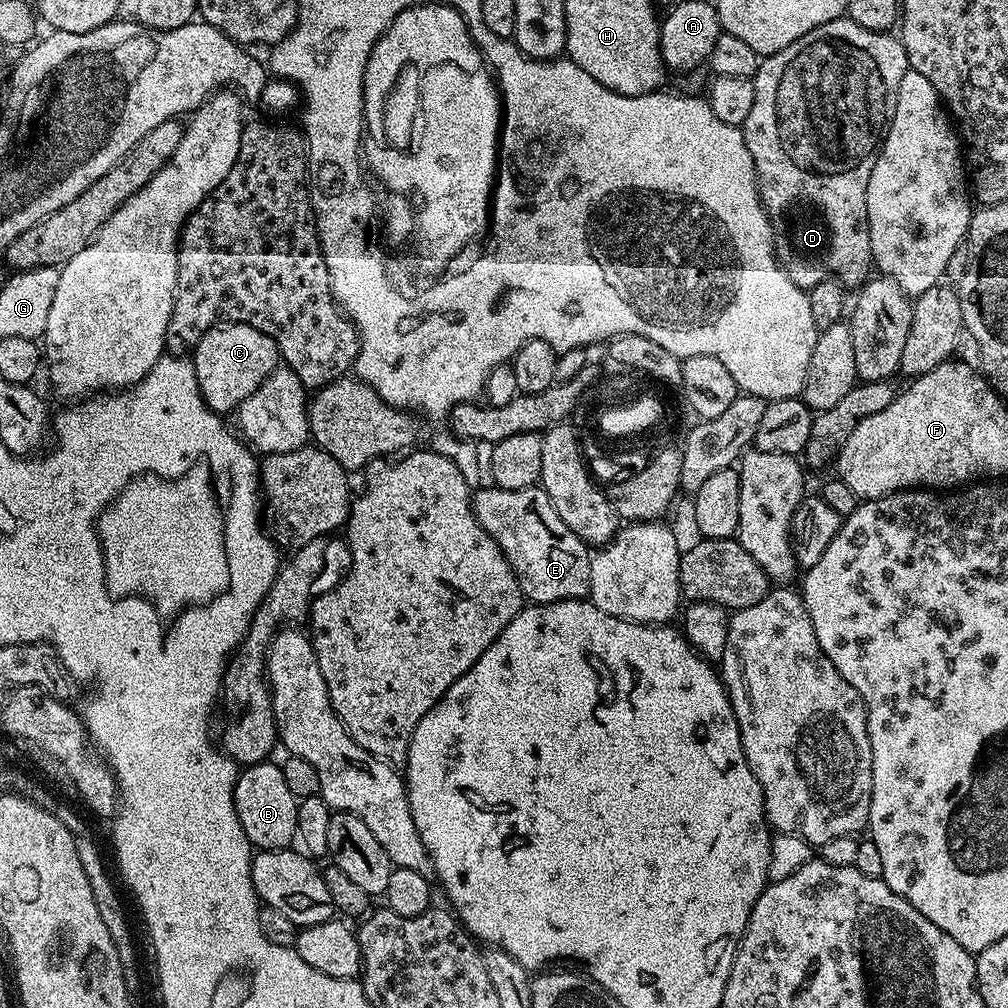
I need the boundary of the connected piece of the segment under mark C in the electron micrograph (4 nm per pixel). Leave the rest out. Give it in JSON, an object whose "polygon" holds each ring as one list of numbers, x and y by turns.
{"polygon":[[221,324,202,334,190,359,196,371,204,405,211,412,232,414,276,369,280,352,276,343,266,334,262,334,262,330,254,330,254,326]]}

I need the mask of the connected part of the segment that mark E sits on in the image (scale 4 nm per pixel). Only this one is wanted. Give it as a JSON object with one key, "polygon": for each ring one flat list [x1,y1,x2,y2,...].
{"polygon":[[495,486,487,487,481,487,479,489,481,492,477,491,473,495,472,512,476,515,476,520,482,526,482,530,486,530,486,534,490,534,494,538,494,542,498,542,502,554,508,559,512,569,516,571,516,577,520,583,520,589,525,601,533,604,553,604,554,602,562,602,563,600,585,599,588,596,588,587,590,586,590,562,592,561,593,553,590,551,589,545,584,544,582,538,578,538,578,534,574,534,574,530,570,530,570,526,566,526,566,522,562,522,562,518,558,518,558,510,554,510,554,506,543,488,537,486,535,488,527,488,526,490,502,490]]}

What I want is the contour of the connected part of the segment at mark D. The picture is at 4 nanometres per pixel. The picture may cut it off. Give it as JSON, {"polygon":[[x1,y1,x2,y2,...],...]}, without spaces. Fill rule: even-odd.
{"polygon":[[841,18,826,22,810,30,810,34,802,34,798,42,790,42,790,46,778,50,772,56,763,57,756,75,751,77,754,86,754,106,742,126,746,150,750,150,750,158,756,171,756,187,760,189,760,203,764,205,768,219,772,222,776,258,790,278,790,282,794,282,799,288,809,290,823,280,835,278,845,289,856,290,869,279,868,271,873,271,874,261,866,214,866,186,880,148,884,145,890,122,894,118,894,106,898,102,898,86,902,86,902,74,906,74,909,70,904,43,895,35,866,30,866,26,858,26,858,22]]}

